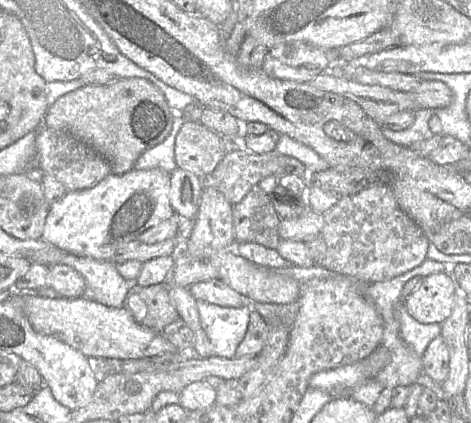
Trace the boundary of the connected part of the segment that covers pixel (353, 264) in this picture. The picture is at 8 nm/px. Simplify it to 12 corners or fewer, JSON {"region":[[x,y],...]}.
{"region":[[391,187],[323,213],[322,267],[361,283],[419,266],[429,239]]}

